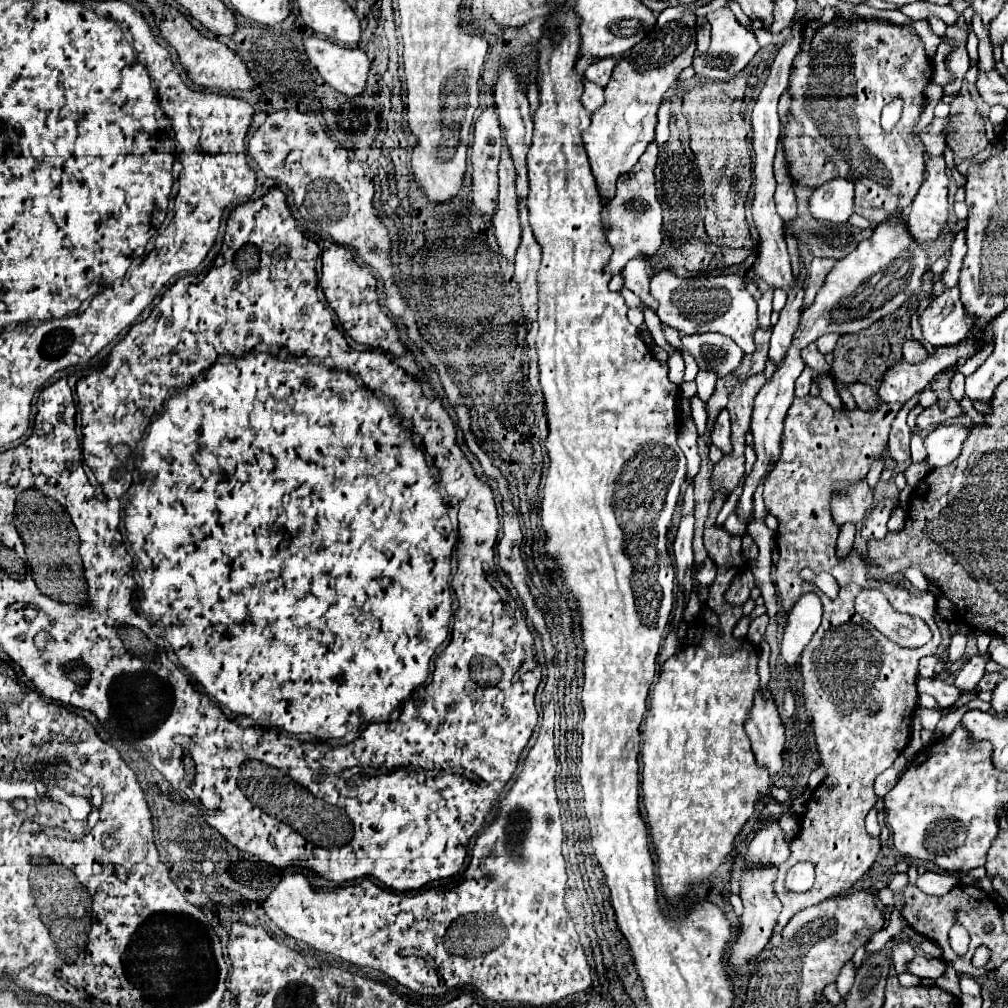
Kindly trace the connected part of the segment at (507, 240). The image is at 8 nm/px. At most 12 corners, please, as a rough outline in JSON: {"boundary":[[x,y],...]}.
{"boundary":[[500,160],[500,196],[492,228],[502,256],[514,264],[520,244],[514,164]]}

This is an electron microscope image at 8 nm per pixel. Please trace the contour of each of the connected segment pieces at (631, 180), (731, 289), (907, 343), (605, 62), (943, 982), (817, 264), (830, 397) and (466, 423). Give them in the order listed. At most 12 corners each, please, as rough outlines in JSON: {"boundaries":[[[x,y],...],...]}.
{"boundaries":[[[652,142],[602,210],[620,274],[636,256],[664,246]],[[738,274],[650,278],[658,318],[756,350],[756,300]],[[904,340],[902,354],[908,364],[928,358],[924,344]],[[614,58],[590,64],[584,72],[588,82],[606,86],[612,76]],[[944,960],[946,970],[936,980],[942,990],[960,994],[958,974],[954,972],[952,964]],[[814,258],[808,272],[804,306],[812,304],[824,286],[832,258]],[[820,376],[820,398],[834,408],[842,406],[836,384]],[[464,404],[458,408],[458,424],[464,432],[464,442],[468,442],[470,414]]]}

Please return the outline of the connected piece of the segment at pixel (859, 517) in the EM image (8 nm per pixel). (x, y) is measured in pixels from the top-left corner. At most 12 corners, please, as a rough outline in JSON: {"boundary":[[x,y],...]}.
{"boundary":[[864,482],[832,498],[838,526],[862,522],[872,510],[872,490]]}

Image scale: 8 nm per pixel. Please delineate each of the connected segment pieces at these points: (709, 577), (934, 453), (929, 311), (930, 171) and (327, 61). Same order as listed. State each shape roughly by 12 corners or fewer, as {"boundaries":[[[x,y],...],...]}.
{"boundaries":[[[706,558],[696,580],[710,586],[716,578],[716,564]],[[970,426],[934,428],[924,438],[930,468],[960,456]],[[950,288],[920,316],[924,340],[956,346],[966,310]],[[942,156],[926,162],[906,216],[920,240],[936,240],[948,218]],[[316,36],[308,60],[346,96],[364,92],[370,60]]]}

